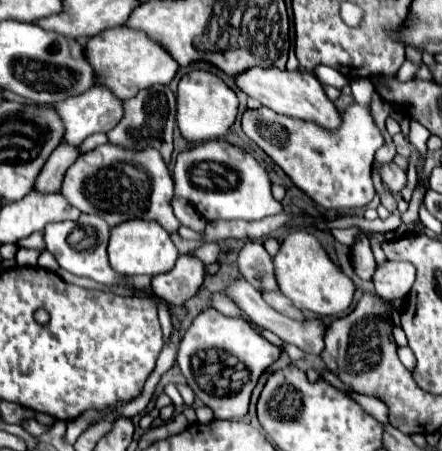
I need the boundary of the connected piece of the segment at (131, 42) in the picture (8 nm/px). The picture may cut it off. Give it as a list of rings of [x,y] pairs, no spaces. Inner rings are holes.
[[[113,27],[105,29],[99,35],[91,37],[83,49],[85,59],[93,67],[95,73],[95,87],[107,87],[117,99],[129,99],[135,97],[139,89],[145,89],[149,85],[167,85],[175,73],[177,63],[169,57],[165,49],[161,49],[159,43],[151,41],[143,31],[127,29],[127,27]]]

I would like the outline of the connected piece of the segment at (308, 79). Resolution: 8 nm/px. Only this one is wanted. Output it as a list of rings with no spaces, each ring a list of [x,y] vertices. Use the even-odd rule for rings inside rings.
[[[251,67],[245,73],[235,77],[237,85],[241,91],[245,91],[249,97],[259,99],[265,107],[289,115],[295,119],[303,121],[313,121],[317,125],[323,125],[323,129],[335,131],[341,127],[341,113],[335,107],[335,103],[327,97],[323,85],[311,75],[311,73],[301,73],[301,71],[281,71],[281,69],[263,69],[263,67]]]

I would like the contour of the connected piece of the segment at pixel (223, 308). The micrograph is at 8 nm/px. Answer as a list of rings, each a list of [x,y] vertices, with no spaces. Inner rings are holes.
[[[213,293],[211,301],[213,301],[213,307],[215,307],[217,311],[221,311],[223,315],[250,320],[250,318],[240,309],[237,309],[237,307],[231,303],[231,299],[227,299],[223,293]]]

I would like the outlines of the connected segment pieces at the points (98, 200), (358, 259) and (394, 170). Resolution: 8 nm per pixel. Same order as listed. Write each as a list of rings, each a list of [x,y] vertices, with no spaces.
[[[111,143],[99,145],[97,149],[83,153],[65,173],[61,195],[77,207],[81,213],[99,215],[111,227],[127,219],[155,219],[169,233],[177,233],[181,227],[173,213],[173,181],[167,165],[155,149],[127,151]]]
[[[361,237],[357,241],[357,245],[351,249],[351,261],[353,261],[353,269],[357,273],[357,277],[361,277],[363,281],[371,281],[373,279],[373,273],[377,269],[377,263],[375,263],[375,257],[373,257],[373,251],[371,251],[371,245],[369,245],[369,239],[367,237]]]
[[[385,163],[385,165],[381,165],[381,167],[379,167],[379,173],[381,173],[383,183],[387,185],[387,189],[389,189],[393,195],[397,195],[397,193],[401,193],[401,191],[405,189],[405,185],[407,185],[407,173],[405,173],[401,167],[397,167],[395,163]]]

